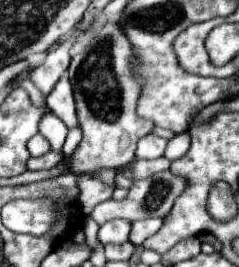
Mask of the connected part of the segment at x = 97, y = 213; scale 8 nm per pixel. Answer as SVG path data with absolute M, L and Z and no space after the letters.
M160 171L148 179L140 179L136 181L132 187L130 187L130 193L126 199L122 201L114 201L114 199L108 199L100 205L96 205L90 213L90 217L102 225L104 221L110 221L110 219L116 219L116 217L122 217L122 219L128 219L128 221L138 221L138 219L146 219L146 217L164 217L174 201L184 193L184 187L186 187L186 179L184 177L178 177L178 175L172 175L172 171Z

